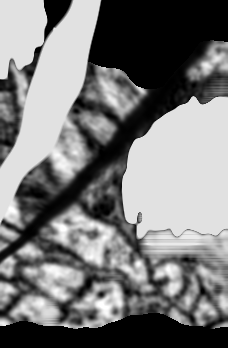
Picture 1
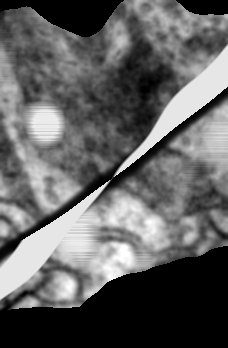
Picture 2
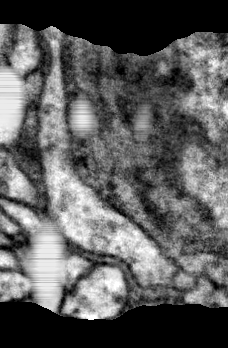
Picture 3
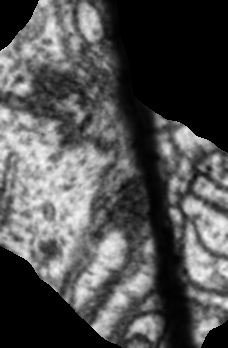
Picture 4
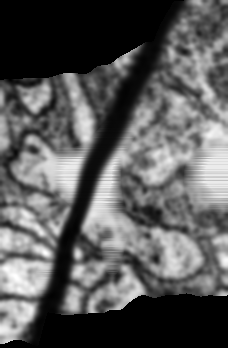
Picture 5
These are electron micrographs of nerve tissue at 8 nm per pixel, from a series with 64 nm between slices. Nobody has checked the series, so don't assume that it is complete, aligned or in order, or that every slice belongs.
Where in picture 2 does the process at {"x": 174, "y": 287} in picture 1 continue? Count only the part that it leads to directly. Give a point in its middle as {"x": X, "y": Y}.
{"x": 190, "y": 227}

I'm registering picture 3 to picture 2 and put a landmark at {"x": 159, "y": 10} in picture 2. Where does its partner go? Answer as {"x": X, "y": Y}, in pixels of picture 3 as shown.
{"x": 210, "y": 51}

